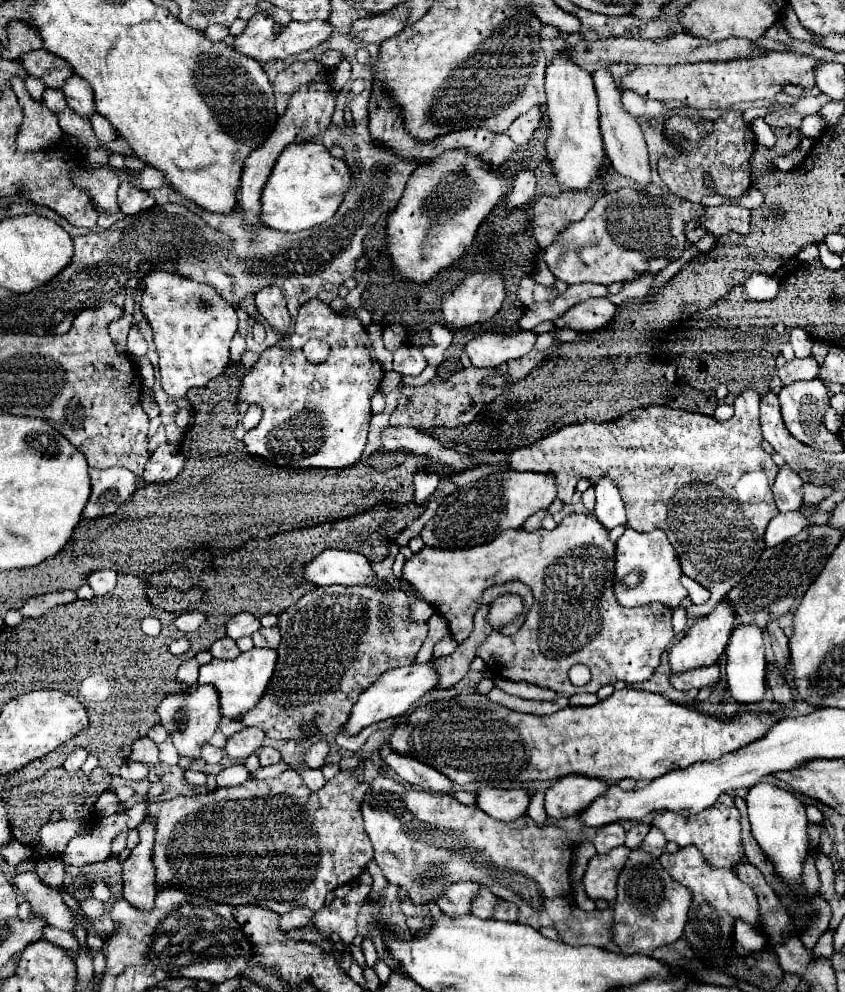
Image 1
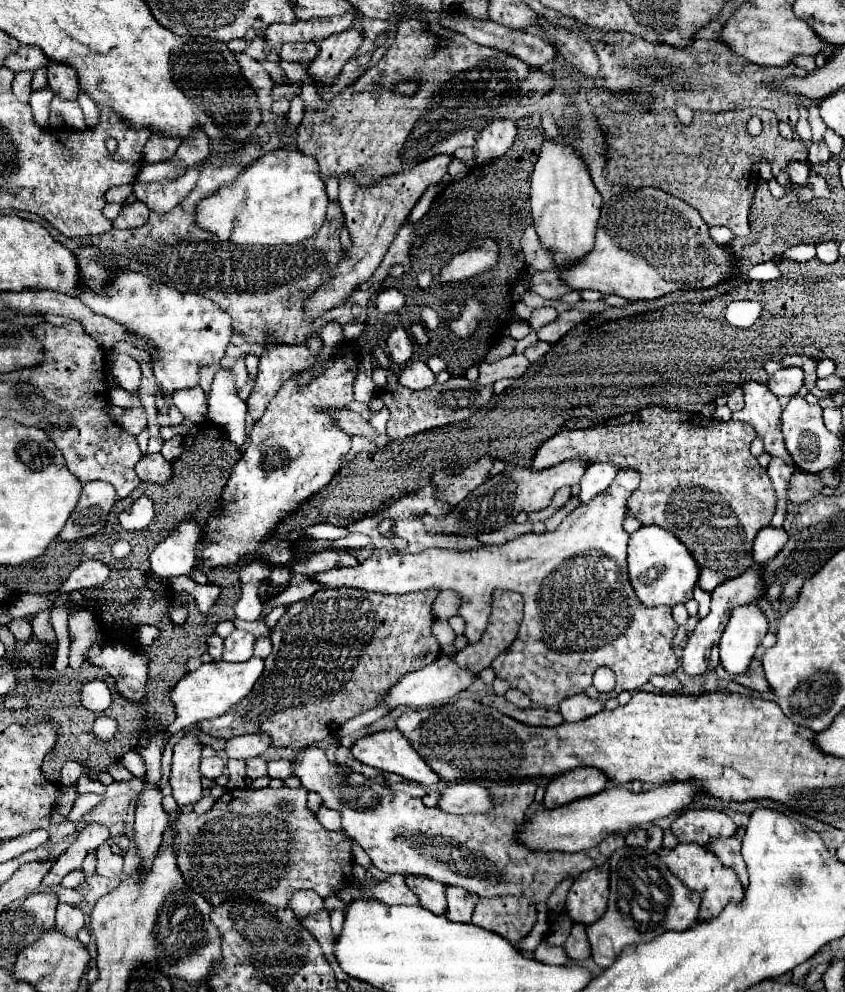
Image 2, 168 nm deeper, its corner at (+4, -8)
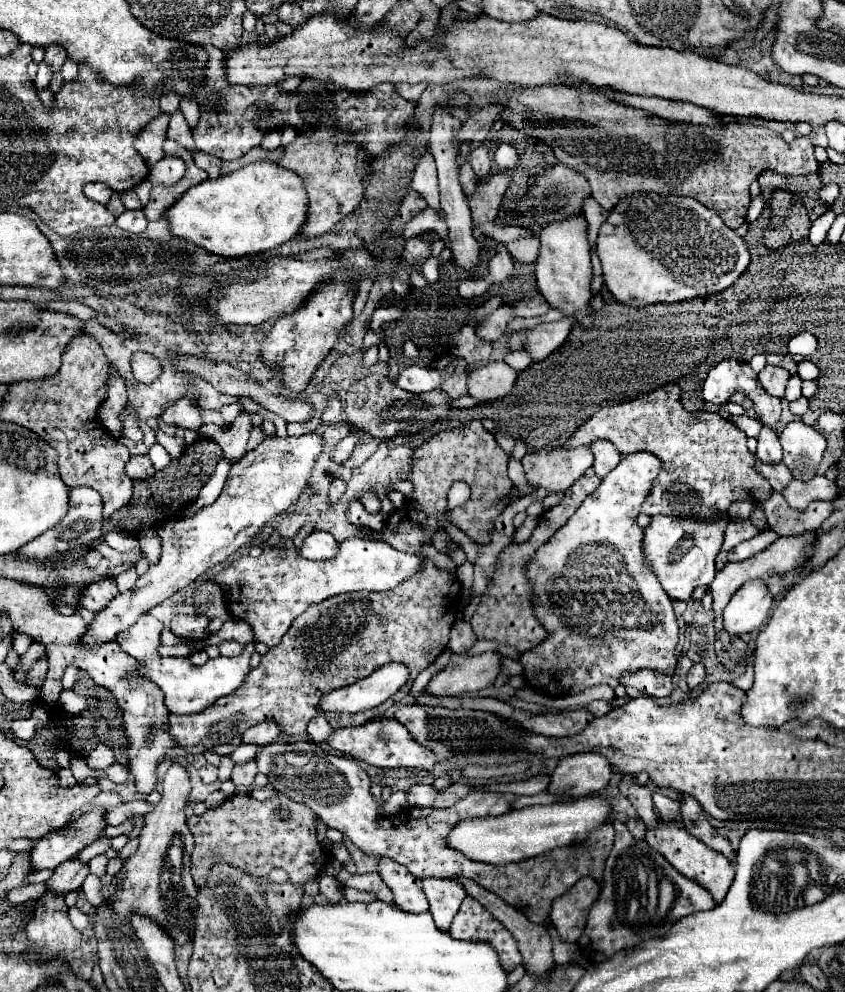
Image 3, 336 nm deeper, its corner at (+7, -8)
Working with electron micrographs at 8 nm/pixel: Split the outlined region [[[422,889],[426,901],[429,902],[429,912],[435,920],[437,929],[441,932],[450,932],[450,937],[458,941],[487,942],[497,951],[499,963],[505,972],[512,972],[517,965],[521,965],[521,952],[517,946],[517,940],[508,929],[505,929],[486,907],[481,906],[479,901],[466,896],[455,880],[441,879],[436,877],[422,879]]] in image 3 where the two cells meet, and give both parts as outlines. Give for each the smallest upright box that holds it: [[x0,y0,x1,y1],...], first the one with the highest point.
[[422,877,466,932],[450,896,521,972]]

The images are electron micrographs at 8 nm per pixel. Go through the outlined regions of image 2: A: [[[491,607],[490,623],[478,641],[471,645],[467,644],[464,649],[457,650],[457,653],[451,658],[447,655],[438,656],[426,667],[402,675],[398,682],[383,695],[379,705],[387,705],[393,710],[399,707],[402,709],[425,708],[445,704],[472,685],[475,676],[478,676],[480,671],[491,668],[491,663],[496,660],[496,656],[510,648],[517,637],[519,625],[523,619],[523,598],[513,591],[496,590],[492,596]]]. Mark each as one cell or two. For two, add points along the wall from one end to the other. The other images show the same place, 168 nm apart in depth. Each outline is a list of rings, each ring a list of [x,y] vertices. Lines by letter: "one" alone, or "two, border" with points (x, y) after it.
A: two, border (451, 657), (456, 664), (474, 676)

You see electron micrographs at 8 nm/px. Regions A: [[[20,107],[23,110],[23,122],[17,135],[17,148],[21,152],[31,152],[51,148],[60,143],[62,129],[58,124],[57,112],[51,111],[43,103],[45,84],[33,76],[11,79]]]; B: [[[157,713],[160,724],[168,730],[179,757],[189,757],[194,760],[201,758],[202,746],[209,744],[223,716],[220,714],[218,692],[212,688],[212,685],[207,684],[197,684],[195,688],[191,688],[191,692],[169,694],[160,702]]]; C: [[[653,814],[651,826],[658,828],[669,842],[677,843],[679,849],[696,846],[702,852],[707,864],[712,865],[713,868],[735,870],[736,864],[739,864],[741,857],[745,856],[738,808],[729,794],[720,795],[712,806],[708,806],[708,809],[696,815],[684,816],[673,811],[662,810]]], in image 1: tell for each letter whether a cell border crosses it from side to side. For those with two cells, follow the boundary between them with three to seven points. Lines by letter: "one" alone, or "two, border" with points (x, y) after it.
A: two, border (25, 80), (24, 84), (28, 92), (41, 100)
B: one
C: one

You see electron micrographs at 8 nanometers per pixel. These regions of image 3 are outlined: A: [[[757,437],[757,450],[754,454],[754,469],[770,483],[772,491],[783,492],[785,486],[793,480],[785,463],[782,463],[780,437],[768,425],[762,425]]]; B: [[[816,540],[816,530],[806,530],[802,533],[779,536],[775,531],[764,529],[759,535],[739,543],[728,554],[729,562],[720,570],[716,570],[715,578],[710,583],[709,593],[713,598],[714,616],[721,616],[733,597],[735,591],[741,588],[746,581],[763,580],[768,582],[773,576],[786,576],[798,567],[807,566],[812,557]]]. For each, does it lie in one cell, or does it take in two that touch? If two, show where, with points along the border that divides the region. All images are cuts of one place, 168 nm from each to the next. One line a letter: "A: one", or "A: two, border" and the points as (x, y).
A: two, border (756, 458), (758, 457), (763, 461), (781, 461)
B: two, border (779, 536), (765, 548), (743, 560), (729, 562)

